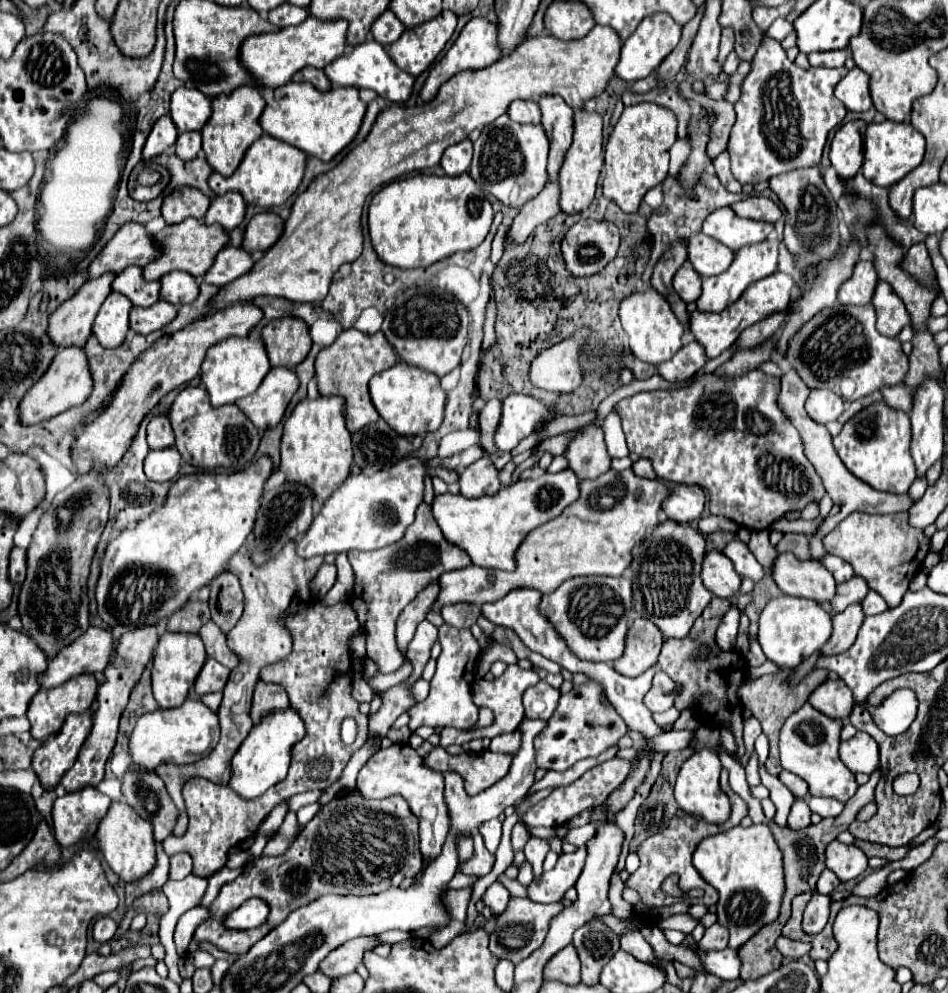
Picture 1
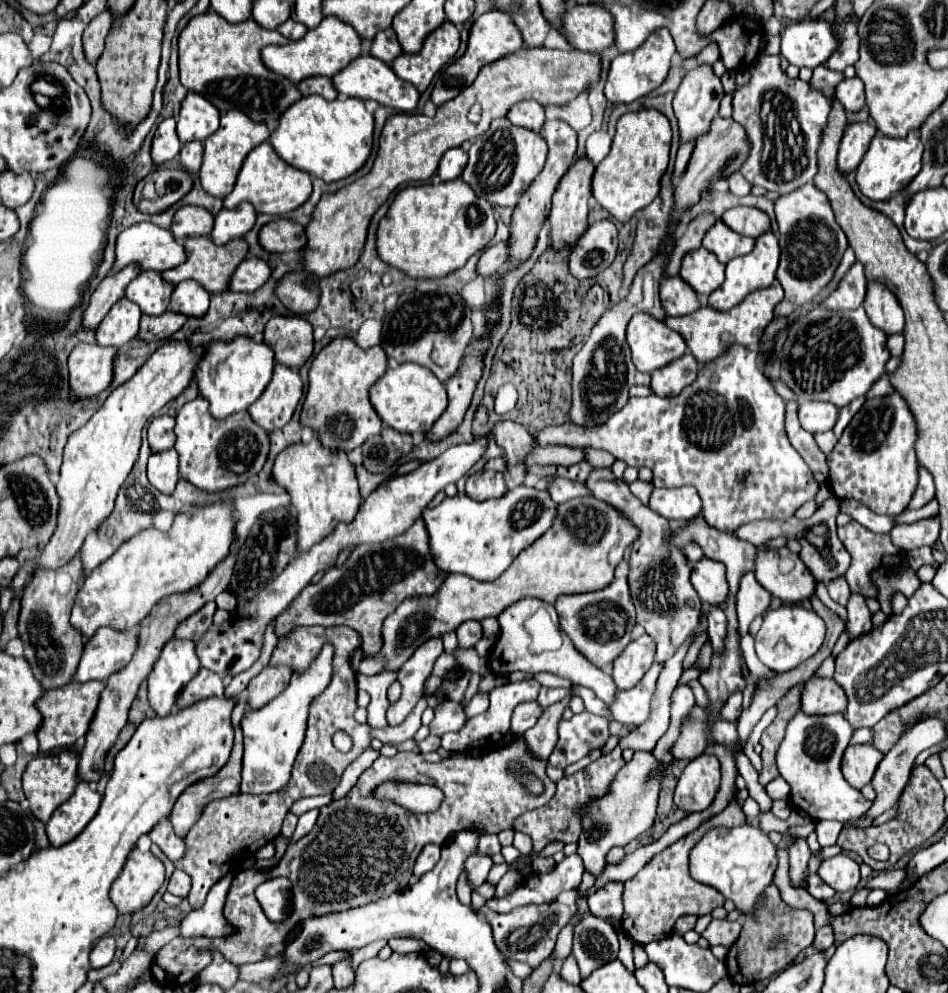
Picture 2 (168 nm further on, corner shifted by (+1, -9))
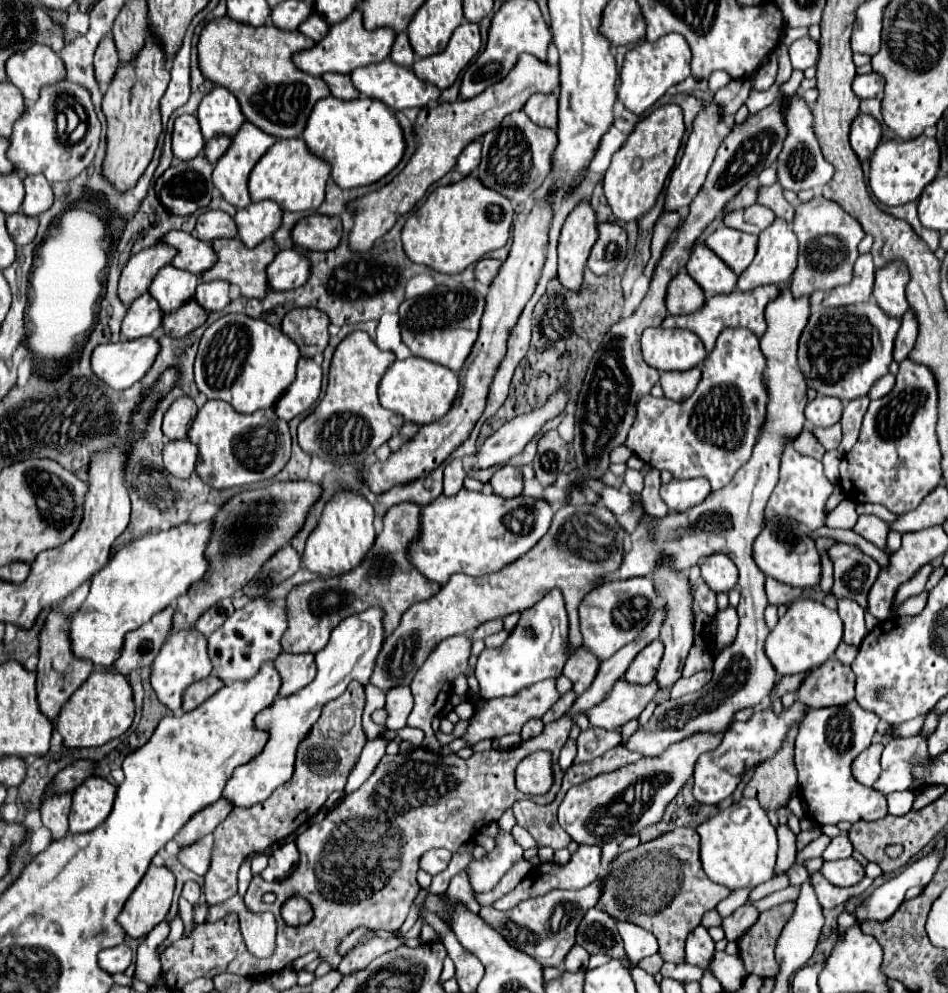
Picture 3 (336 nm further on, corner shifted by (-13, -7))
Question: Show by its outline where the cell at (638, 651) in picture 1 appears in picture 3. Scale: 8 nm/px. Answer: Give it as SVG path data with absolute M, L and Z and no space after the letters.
M657 639L651 645L647 645L647 649L643 649L643 653L639 653L639 657L635 657L635 661L631 663L631 667L625 673L625 679L635 685L651 683L661 657L663 657L663 643Z

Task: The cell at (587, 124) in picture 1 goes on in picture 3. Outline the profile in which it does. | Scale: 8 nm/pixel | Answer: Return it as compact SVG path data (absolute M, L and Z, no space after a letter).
M581 203L567 217L559 237L559 281L569 291L581 291L583 269L591 247L597 241L595 211L589 203Z

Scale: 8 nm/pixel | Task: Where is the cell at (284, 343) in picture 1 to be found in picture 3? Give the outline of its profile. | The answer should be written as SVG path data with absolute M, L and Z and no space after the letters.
M291 309L281 323L285 335L289 335L299 347L303 357L317 357L329 343L329 317L319 309Z

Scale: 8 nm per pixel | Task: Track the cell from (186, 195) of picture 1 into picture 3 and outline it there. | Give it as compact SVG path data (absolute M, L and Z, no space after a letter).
M205 211L197 221L197 237L201 241L237 237L237 225L225 211Z

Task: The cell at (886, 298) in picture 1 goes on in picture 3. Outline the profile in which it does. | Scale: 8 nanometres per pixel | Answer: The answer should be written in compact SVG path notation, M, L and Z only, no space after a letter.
M895 261L895 265L883 265L883 269L875 271L873 297L879 303L879 307L895 319L901 319L903 313L909 309L905 287L907 287L907 269L903 269L899 261Z

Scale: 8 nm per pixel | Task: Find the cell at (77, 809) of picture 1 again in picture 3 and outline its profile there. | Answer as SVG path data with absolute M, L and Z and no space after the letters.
M89 777L73 791L69 833L87 833L101 825L113 809L117 787L103 777Z

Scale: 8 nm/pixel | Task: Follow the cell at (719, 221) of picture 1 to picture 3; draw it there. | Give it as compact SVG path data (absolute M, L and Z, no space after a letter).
M725 225L717 227L705 243L727 263L727 267L733 269L735 275L741 275L747 265L751 265L757 251L757 235L741 233Z

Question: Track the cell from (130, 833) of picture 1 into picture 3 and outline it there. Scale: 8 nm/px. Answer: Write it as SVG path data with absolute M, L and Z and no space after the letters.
M151 865L127 899L117 923L133 939L143 939L155 925L159 925L171 907L175 889L175 875L165 867Z

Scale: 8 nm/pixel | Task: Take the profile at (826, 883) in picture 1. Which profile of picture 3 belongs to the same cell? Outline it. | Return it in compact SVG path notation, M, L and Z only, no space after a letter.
M811 873L809 875L809 883L815 889L817 901L821 903L823 909L833 909L833 907L843 905L851 897L861 895L872 882L873 879L865 876L857 885L849 887L849 889L841 889L841 887L833 887L831 883L827 883L819 873Z

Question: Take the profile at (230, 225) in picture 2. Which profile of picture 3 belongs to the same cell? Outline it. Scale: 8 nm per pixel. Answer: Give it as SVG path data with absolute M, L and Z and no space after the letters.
M263 199L251 203L245 209L239 209L235 215L235 223L239 229L239 237L247 247L259 245L263 239L271 237L281 227L283 211L275 201Z

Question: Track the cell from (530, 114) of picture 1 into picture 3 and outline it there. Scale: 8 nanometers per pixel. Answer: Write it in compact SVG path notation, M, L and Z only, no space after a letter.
M537 93L537 95L529 97L523 111L537 125L551 127L551 129L557 127L557 97L553 93L549 93L549 95Z

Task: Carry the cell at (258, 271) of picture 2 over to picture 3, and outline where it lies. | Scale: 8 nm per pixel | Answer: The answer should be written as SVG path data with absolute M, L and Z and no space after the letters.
M293 247L287 251L279 251L273 263L267 267L269 285L275 291L287 291L301 287L311 273L311 261L303 249Z

